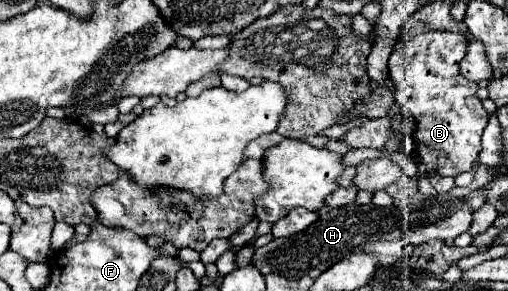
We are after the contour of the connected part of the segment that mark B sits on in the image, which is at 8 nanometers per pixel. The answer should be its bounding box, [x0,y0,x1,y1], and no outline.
[389,31,489,177]

